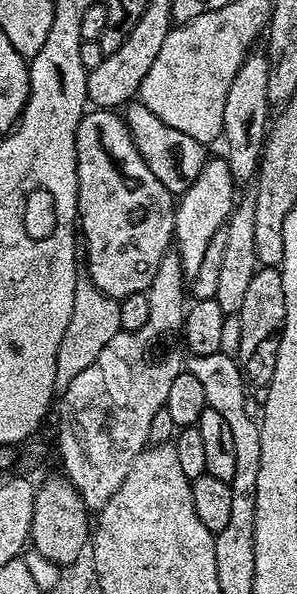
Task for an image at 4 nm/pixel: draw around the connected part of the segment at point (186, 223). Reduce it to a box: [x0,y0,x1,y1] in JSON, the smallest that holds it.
[174,157,236,280]

